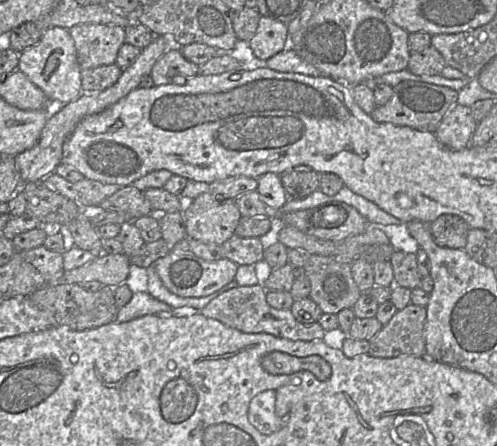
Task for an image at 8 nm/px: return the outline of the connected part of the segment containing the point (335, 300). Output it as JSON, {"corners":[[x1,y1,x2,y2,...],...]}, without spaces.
{"corners":[[310,255,304,265,304,273,310,280,309,298,318,304,323,313,337,314,342,309,352,308,361,295,351,272,352,261,338,261,333,257]]}

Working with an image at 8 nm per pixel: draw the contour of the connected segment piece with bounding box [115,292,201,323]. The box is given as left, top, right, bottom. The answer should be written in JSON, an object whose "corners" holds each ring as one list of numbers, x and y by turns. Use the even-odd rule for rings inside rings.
{"corners":[[136,292,131,300,119,309,115,322,127,322,144,315,171,314,171,317,177,315,187,317,198,314,200,311,192,307,174,308,152,297,148,292]]}

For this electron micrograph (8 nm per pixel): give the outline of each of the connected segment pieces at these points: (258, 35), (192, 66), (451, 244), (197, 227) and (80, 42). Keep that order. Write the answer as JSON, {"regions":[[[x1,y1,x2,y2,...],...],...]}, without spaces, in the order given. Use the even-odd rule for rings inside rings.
{"regions":[[[261,16,257,31,249,44,257,58,268,61,289,45,288,26,267,16]],[[179,48,166,52,152,67,150,76,156,86,181,83,186,78,195,77,199,65,187,60]],[[443,214,427,223,436,244,453,249,464,249,471,227,458,215]],[[202,193,192,201,185,200,182,210,189,238,221,245,235,234,242,218,235,200,218,200]],[[79,24,68,30,81,70,115,63,118,50,125,43,125,29,117,25]]]}

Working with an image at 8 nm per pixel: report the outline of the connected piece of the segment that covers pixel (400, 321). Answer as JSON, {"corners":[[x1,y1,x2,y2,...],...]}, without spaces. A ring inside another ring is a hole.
{"corners":[[410,303,397,310,388,323,369,340,368,354,392,358,399,355,425,357,426,307]]}

